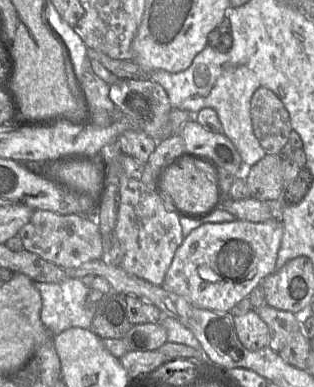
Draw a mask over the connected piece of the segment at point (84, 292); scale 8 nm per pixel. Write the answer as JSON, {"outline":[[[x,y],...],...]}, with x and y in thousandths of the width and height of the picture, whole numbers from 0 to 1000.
{"outline":[[[248,718],[185,731],[111,731],[134,770],[131,827],[172,866],[252,845],[290,850],[303,791],[280,778],[283,742]]]}

